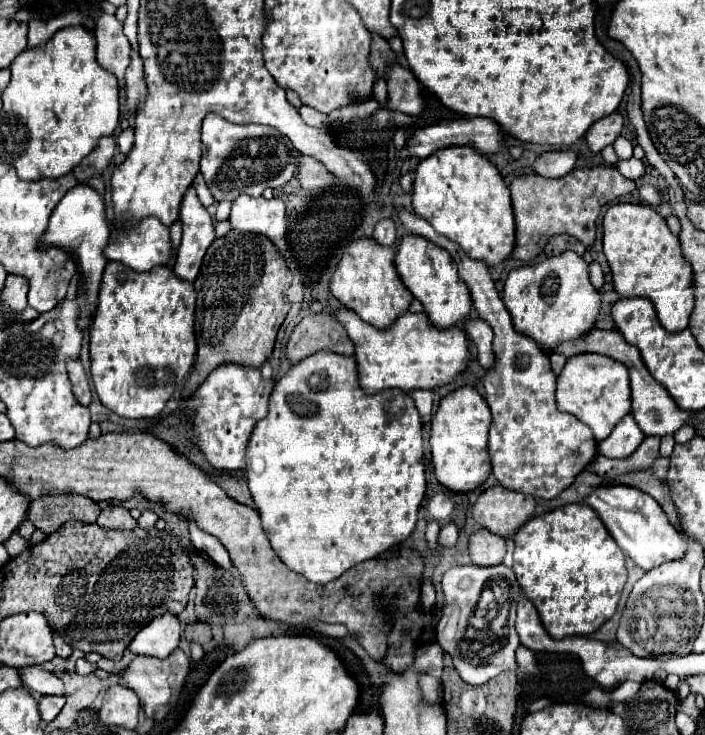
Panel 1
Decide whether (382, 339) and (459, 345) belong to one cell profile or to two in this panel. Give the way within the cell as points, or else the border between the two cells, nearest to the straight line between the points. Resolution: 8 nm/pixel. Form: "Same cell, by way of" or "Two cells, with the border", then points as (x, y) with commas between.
Same cell, by way of (379, 342), (381, 350), (428, 353)

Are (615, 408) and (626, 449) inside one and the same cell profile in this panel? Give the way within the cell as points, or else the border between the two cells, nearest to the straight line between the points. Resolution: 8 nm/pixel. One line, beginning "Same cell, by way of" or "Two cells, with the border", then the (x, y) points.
Two cells, with the border (598, 441), (605, 440), (605, 438), (608, 438), (611, 435), (611, 432), (613, 432), (613, 430), (617, 427), (617, 424), (626, 415), (632, 413)

